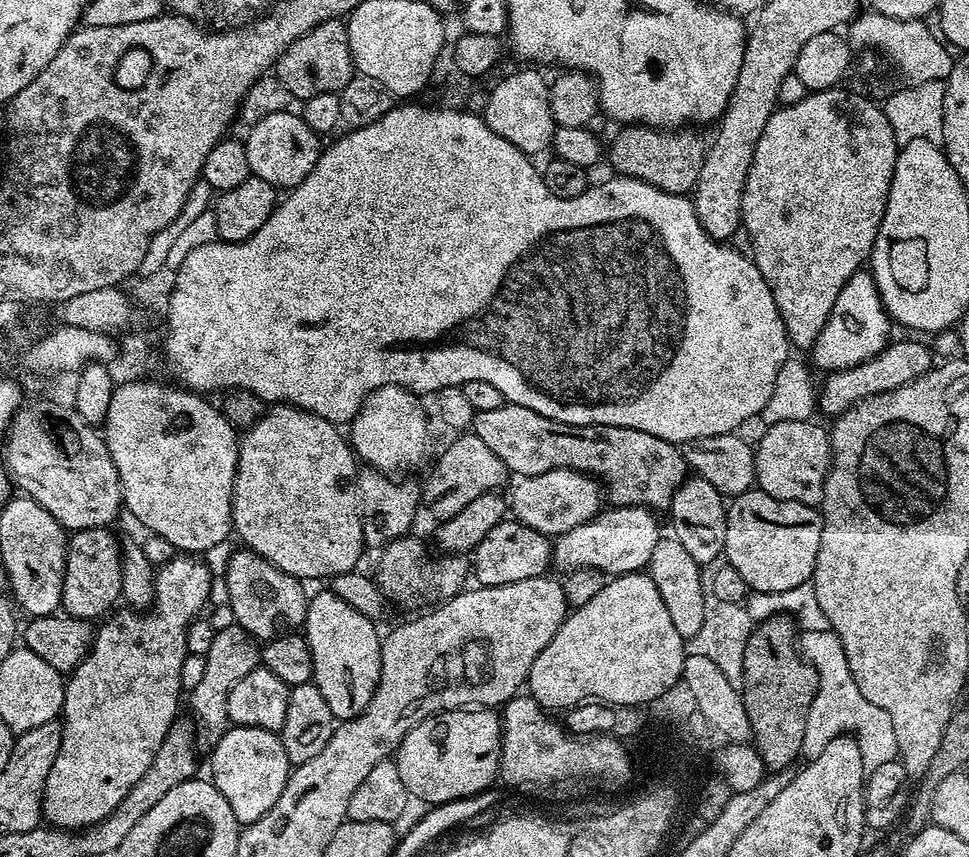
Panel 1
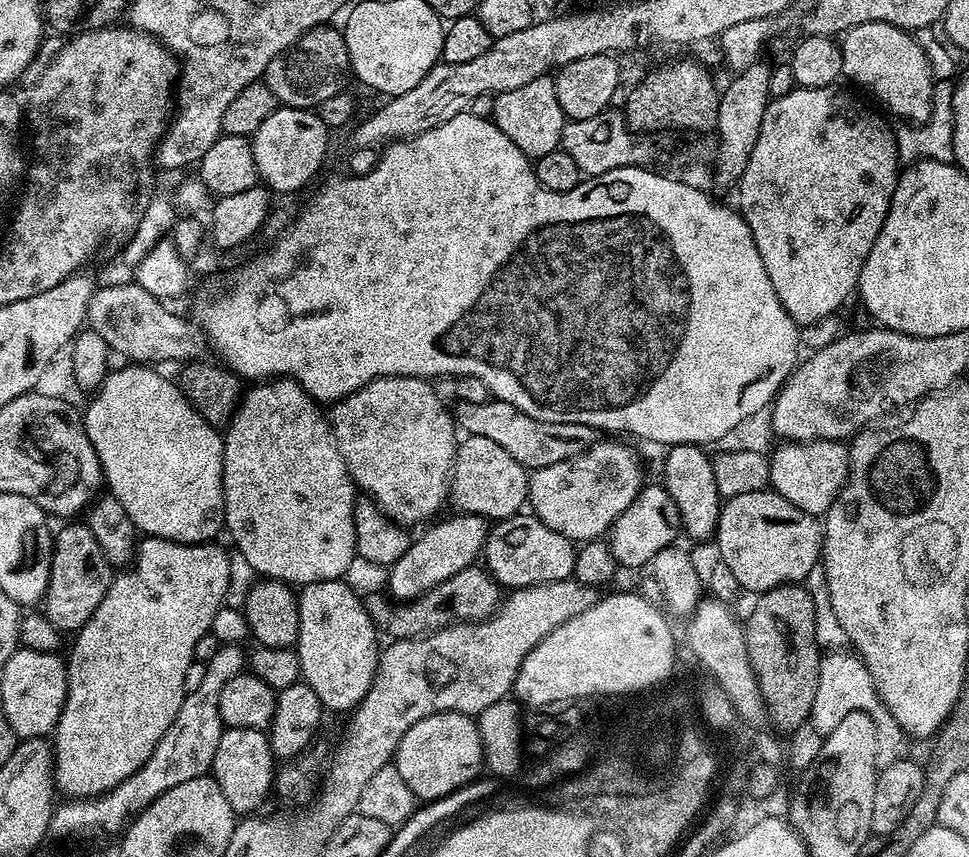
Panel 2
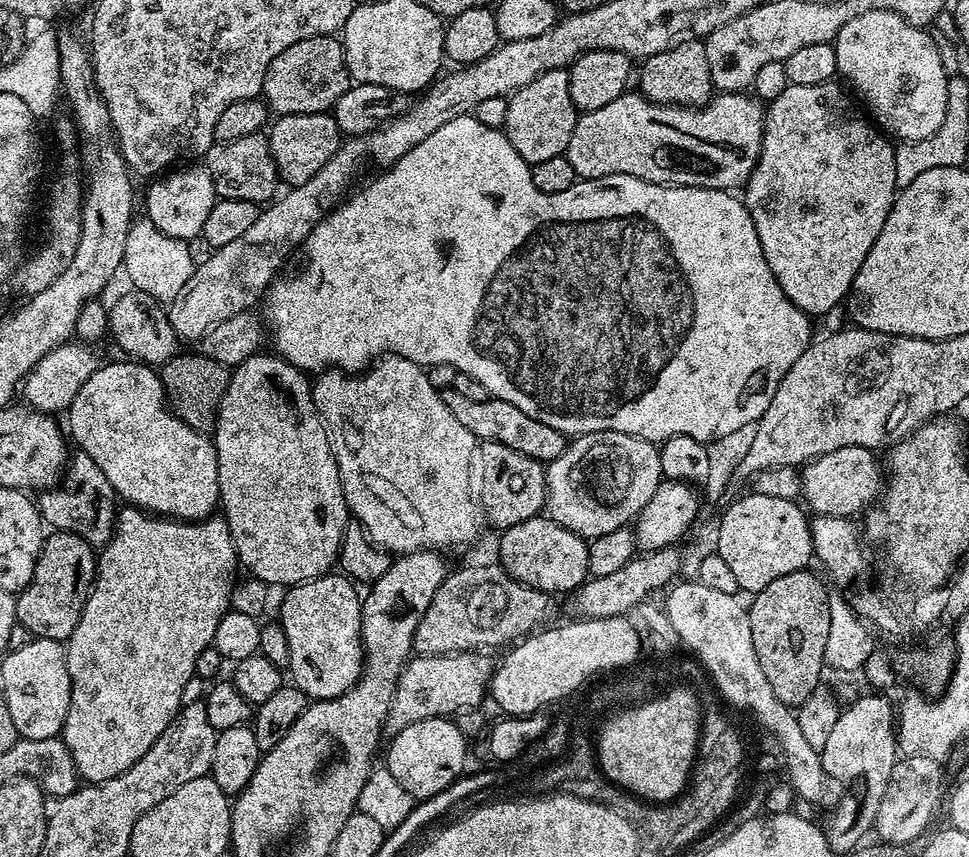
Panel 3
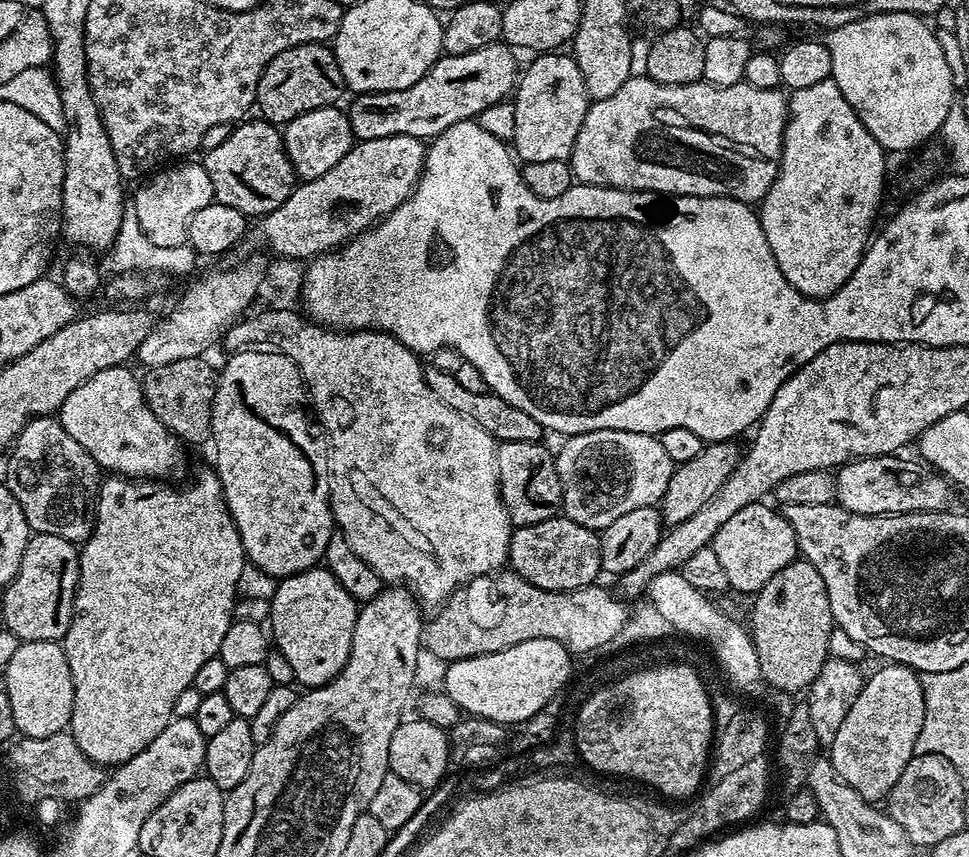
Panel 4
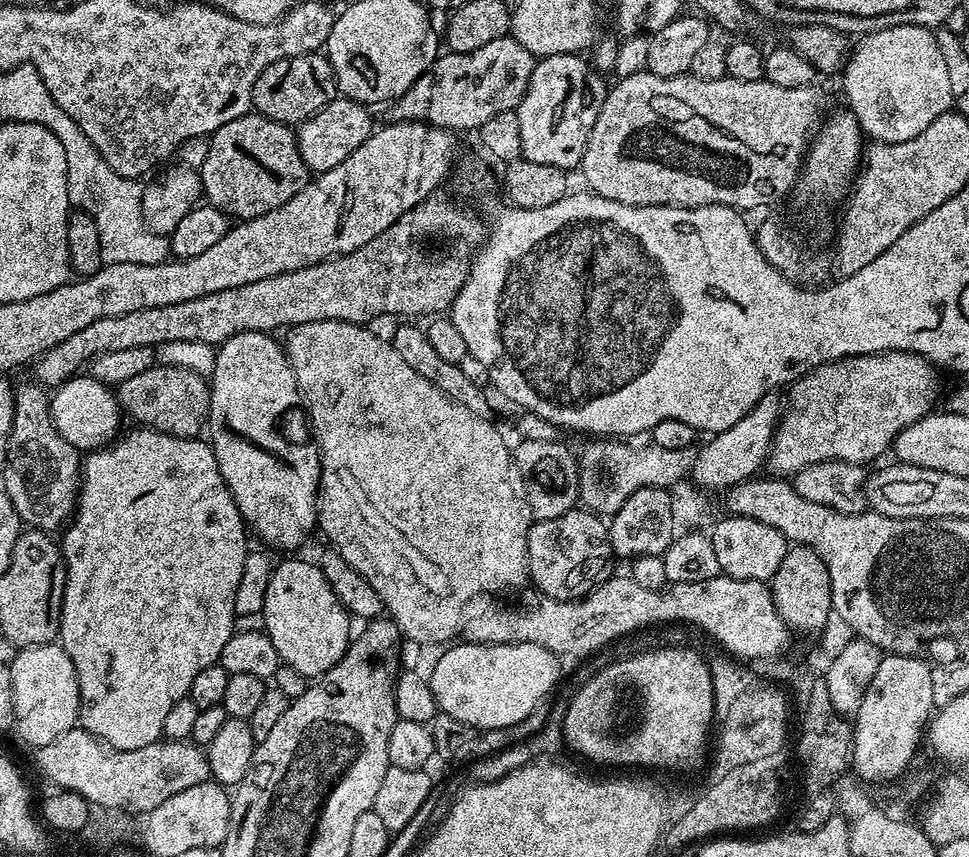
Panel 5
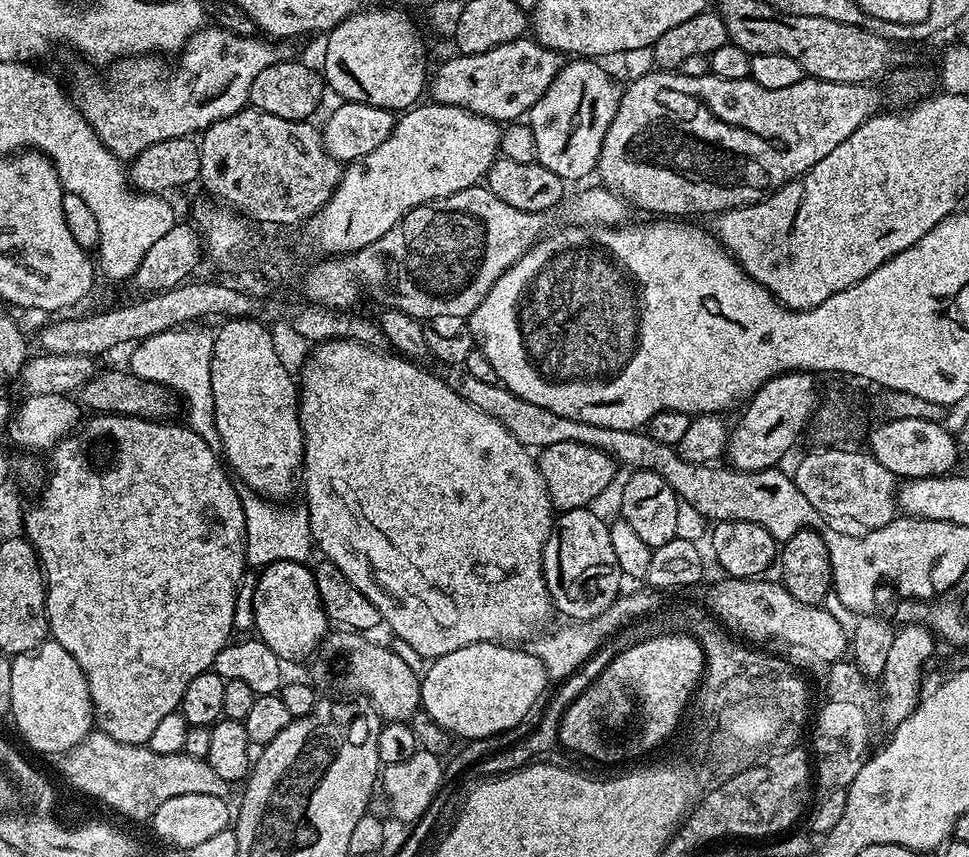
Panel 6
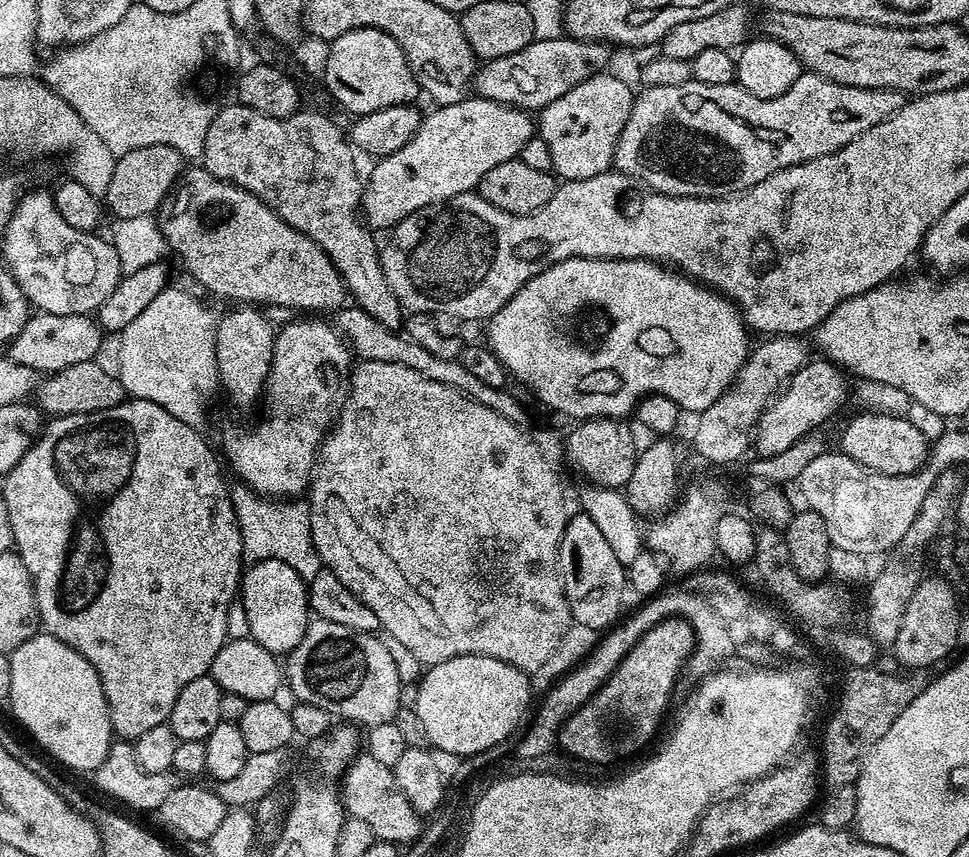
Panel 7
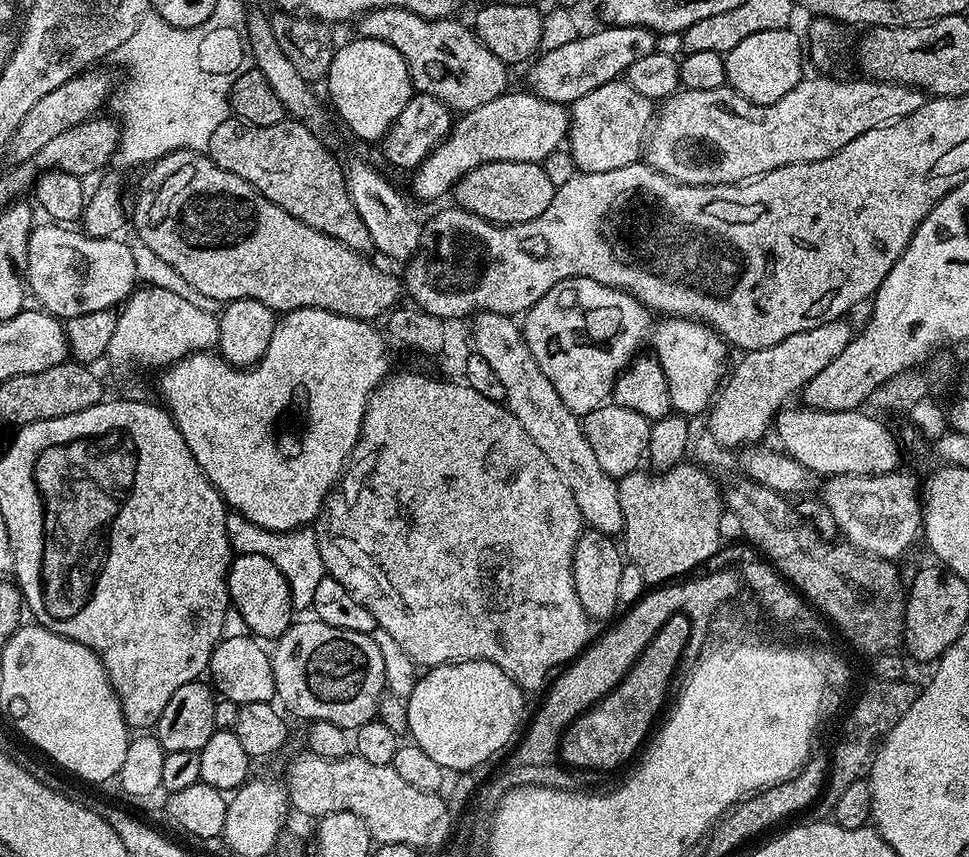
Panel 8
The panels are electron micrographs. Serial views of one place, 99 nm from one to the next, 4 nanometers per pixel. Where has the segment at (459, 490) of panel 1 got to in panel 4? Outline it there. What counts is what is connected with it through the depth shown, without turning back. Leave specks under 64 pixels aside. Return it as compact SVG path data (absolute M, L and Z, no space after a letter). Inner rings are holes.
M503 442L497 447L498 478L500 479L500 497L508 507L508 514L513 525L537 524L546 522L557 515L562 508L562 482L558 478L556 457L553 449L548 449L544 442Z

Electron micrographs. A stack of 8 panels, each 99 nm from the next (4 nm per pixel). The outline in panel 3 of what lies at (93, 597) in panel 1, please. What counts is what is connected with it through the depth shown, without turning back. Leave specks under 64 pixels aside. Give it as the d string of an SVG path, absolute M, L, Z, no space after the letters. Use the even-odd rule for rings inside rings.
M49 531L34 566L30 582L16 596L16 623L42 640L66 642L82 618L82 610L96 581L97 553L91 544L69 532Z

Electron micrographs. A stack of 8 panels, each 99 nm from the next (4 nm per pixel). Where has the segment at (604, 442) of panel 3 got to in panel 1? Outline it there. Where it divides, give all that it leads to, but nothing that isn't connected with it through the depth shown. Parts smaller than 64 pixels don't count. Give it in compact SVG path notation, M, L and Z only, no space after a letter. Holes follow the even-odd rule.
M573 468L546 470L546 474L537 476L516 476L511 484L511 515L549 538L566 534L566 530L574 530L574 526L582 526L594 519L602 508L601 485L585 472L575 472Z

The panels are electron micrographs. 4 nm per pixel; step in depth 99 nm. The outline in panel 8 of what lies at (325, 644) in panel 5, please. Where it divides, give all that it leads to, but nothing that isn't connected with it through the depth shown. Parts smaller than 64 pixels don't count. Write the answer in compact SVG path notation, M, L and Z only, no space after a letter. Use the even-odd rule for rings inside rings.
M259 554L233 555L232 565L228 567L228 599L231 607L242 616L249 633L261 641L275 641L277 637L287 630L294 621L294 609L291 600L291 588L287 584L287 578L282 571L270 562L269 558L264 558Z

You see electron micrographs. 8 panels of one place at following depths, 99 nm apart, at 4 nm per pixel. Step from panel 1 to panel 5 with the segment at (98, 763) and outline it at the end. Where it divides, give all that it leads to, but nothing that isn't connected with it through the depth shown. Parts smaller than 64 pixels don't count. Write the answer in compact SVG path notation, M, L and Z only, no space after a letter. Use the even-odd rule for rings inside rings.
M136 426L133 429L133 432L125 431L111 444L89 451L83 457L76 510L70 523L63 529L64 540L59 541L60 551L64 554L66 582L60 607L58 643L66 650L70 662L74 662L76 667L80 691L78 724L90 734L94 734L94 738L98 738L114 750L142 750L142 746L157 743L164 735L169 710L174 706L174 702L187 697L190 682L194 682L194 674L198 674L198 670L206 670L206 666L219 661L223 647L234 633L232 628L237 616L234 594L238 582L241 581L242 566L250 554L249 533L246 531L244 520L240 517L238 506L218 470L218 462L211 443L204 438L178 438L143 426Z

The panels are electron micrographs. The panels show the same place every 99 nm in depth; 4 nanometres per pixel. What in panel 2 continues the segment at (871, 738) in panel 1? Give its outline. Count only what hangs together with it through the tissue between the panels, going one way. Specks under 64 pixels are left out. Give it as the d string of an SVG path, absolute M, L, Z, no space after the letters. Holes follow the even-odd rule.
M848 650L829 651L820 657L820 677L810 723L817 732L827 734L846 718L846 714L864 712L876 723L876 759L881 765L890 764L901 755L900 743L906 740L898 722L882 702L863 660Z

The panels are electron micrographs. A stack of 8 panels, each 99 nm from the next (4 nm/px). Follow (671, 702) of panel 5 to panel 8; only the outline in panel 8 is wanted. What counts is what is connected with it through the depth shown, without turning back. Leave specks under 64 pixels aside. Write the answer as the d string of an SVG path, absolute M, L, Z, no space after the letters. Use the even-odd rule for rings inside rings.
M662 626L634 662L632 669L620 679L620 685L564 729L564 737L560 739L559 759L573 769L585 770L584 768L616 768L619 764L626 763L632 755L635 757L657 723L656 715L668 696L672 675L678 672L678 665L685 659L690 638L691 634L684 637L682 630Z

